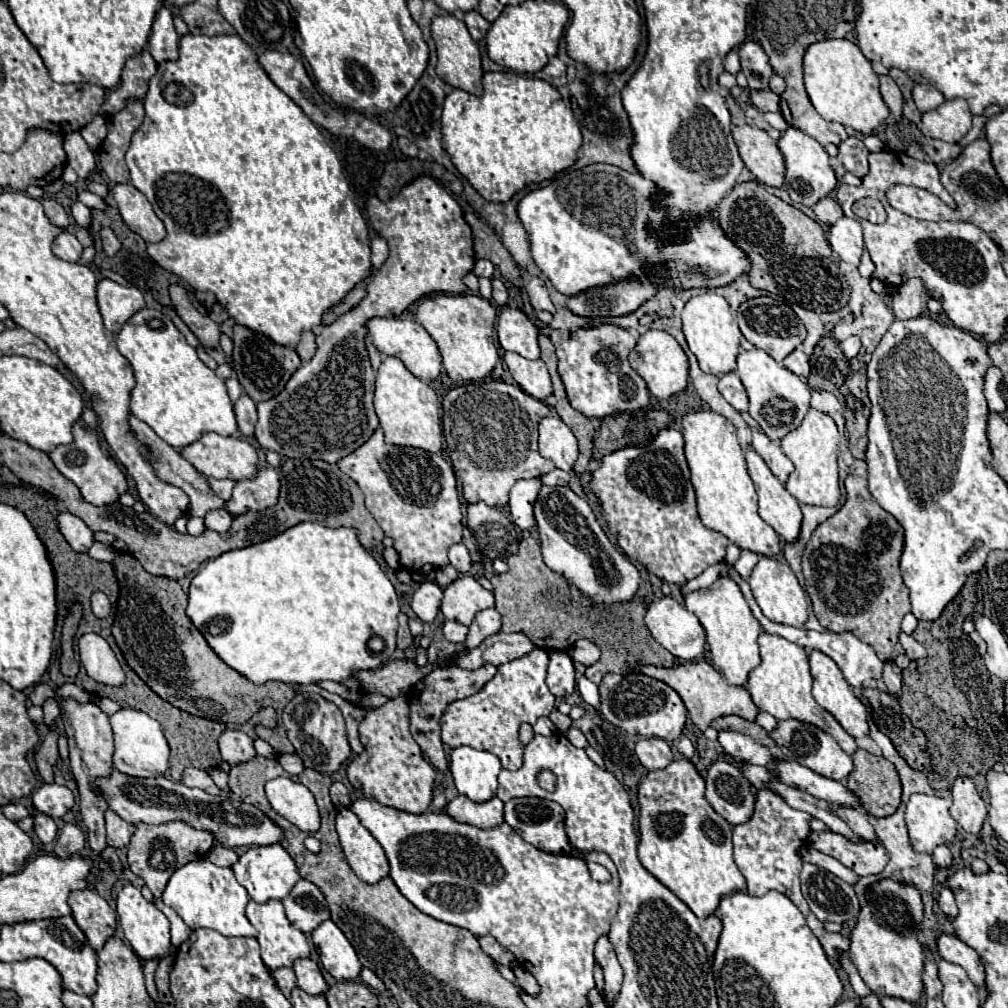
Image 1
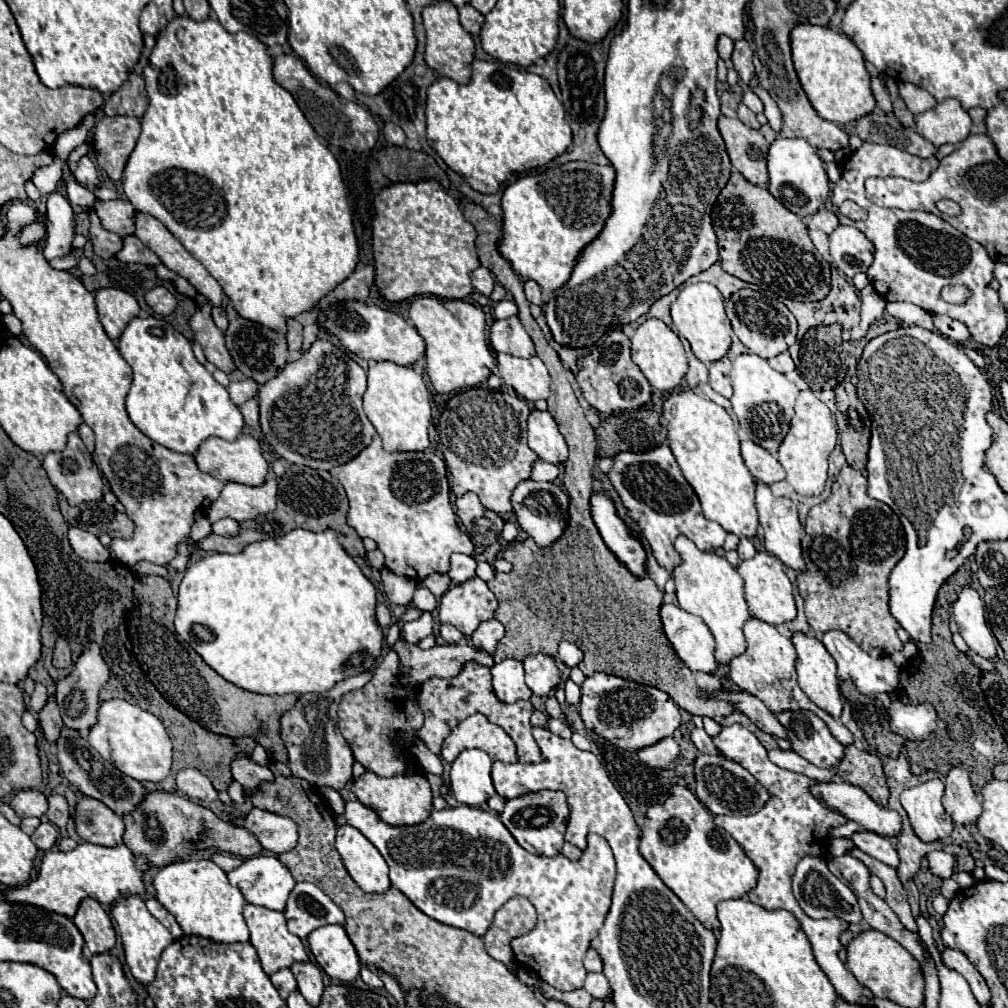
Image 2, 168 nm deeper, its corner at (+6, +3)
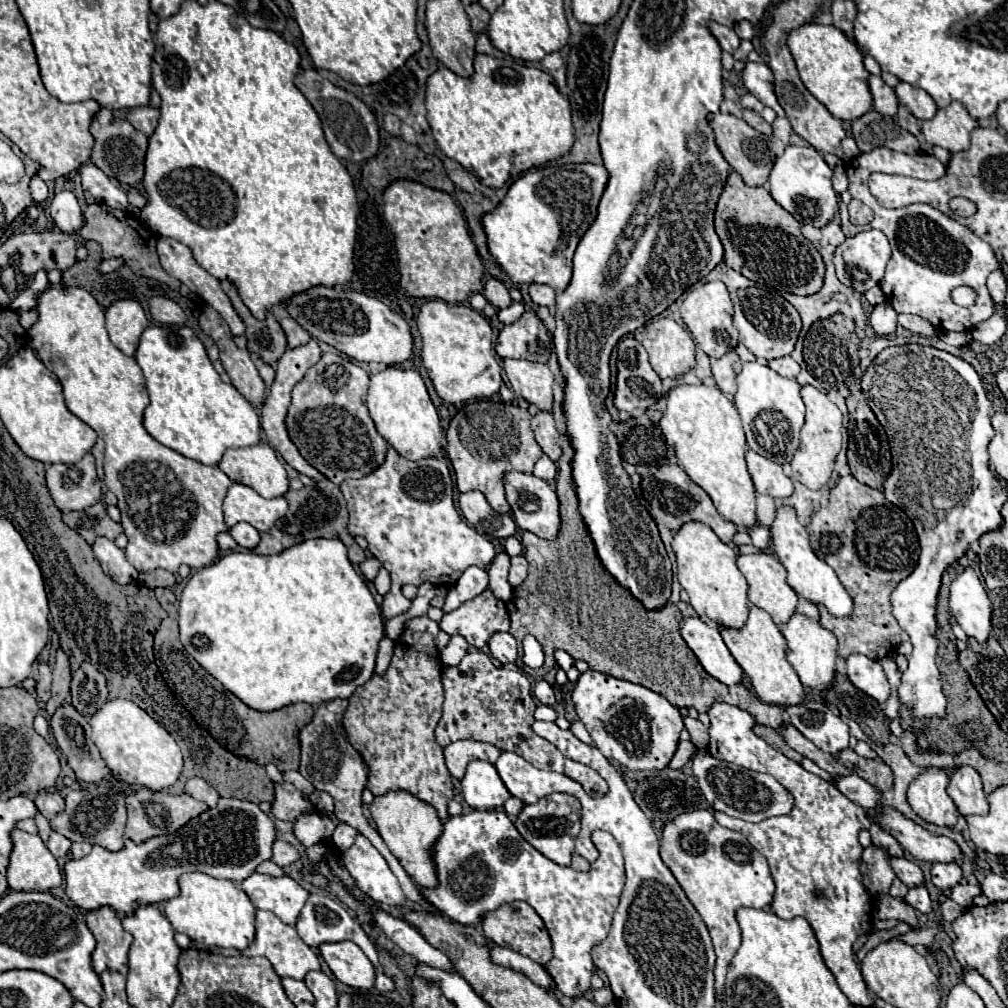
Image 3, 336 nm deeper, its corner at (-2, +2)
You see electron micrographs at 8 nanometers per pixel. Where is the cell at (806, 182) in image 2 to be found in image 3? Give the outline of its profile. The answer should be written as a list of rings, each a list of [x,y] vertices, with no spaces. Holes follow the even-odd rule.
[[[788,145],[784,153],[776,159],[770,171],[770,179],[768,179],[770,195],[788,213],[792,213],[802,225],[808,223],[814,227],[824,227],[828,221],[832,221],[838,209],[838,195],[832,189],[830,177],[832,177],[832,169],[828,167],[828,163],[822,159],[822,155],[814,147]]]

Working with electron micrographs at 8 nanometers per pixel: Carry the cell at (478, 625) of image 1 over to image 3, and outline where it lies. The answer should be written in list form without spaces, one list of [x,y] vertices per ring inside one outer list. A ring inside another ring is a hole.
[[[494,633],[488,639],[488,649],[492,653],[494,659],[498,659],[502,665],[514,663],[518,657],[518,649],[516,649],[516,639],[510,633]]]

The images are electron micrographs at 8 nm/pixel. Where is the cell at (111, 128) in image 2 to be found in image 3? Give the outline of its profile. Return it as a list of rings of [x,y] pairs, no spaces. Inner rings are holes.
[[[116,119],[110,121],[98,129],[90,125],[90,133],[96,139],[96,145],[92,149],[92,163],[98,165],[110,179],[116,179],[122,185],[136,185],[142,181],[144,175],[144,155],[148,147],[148,137],[134,129],[126,119]]]

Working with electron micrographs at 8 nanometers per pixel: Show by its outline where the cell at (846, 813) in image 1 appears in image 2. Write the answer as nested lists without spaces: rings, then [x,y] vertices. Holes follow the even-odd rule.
[[[860,832],[852,836],[854,844],[866,852],[868,856],[884,862],[890,868],[898,868],[900,860],[898,860],[898,852],[894,848],[894,844],[890,842],[890,838],[878,838],[878,834],[870,834],[870,832]]]

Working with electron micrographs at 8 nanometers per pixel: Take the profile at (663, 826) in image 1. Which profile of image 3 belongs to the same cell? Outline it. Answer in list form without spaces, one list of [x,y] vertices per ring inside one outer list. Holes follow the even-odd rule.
[[[706,809],[686,811],[664,825],[660,857],[672,871],[690,903],[704,919],[716,947],[716,999],[724,997],[726,965],[740,945],[740,927],[734,911],[742,905],[764,909],[772,903],[774,883],[766,859],[736,831],[722,827]]]

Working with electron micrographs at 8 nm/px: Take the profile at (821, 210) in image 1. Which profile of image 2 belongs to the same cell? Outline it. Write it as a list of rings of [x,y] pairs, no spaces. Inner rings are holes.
[[[826,208],[818,210],[818,214],[814,214],[808,224],[809,230],[822,230],[826,234],[832,234],[834,228],[838,226],[838,218],[834,212],[828,212]]]

